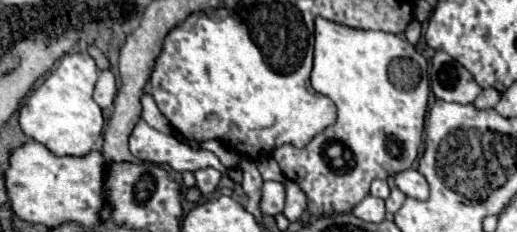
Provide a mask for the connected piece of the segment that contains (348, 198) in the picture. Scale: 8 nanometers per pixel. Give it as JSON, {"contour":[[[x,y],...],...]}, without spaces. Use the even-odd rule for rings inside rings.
{"contour":[[[316,16],[314,20],[314,70],[310,76],[312,88],[318,94],[328,96],[338,110],[336,124],[322,130],[306,148],[280,146],[274,150],[272,158],[278,162],[288,180],[302,186],[308,196],[308,210],[314,216],[330,216],[350,212],[360,200],[368,196],[370,182],[380,178],[386,180],[400,170],[414,164],[418,156],[418,146],[422,142],[424,116],[430,96],[428,84],[428,64],[414,46],[392,34],[378,30],[358,30],[332,20]]]}

